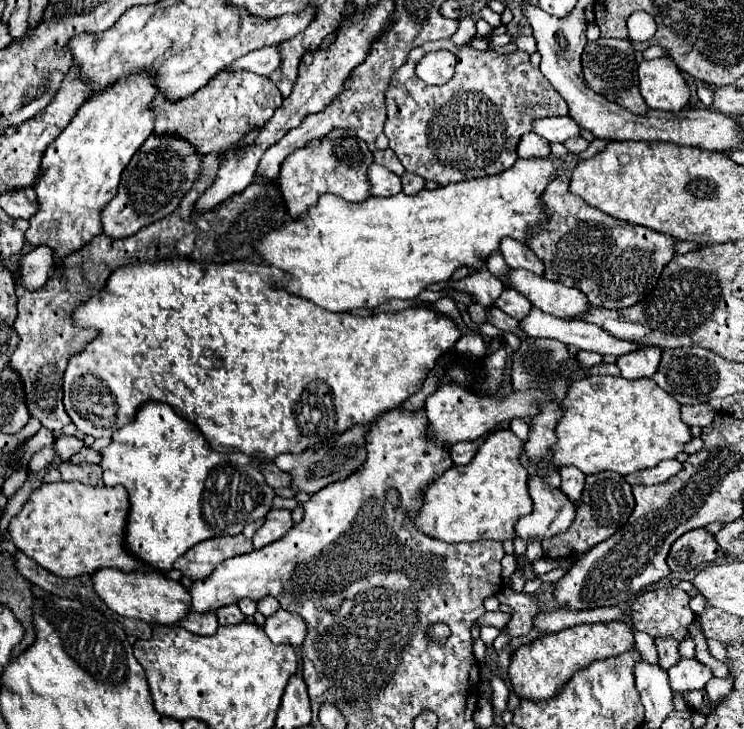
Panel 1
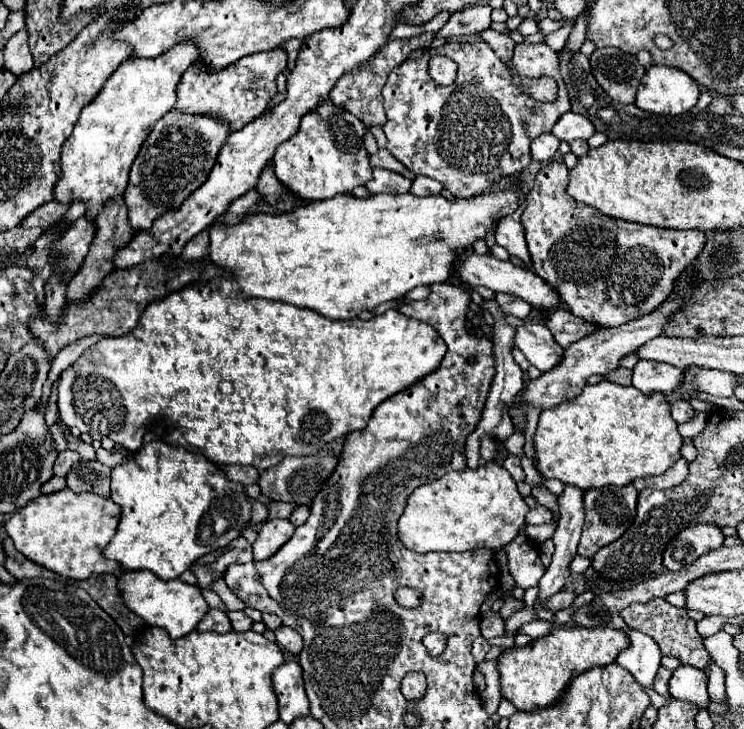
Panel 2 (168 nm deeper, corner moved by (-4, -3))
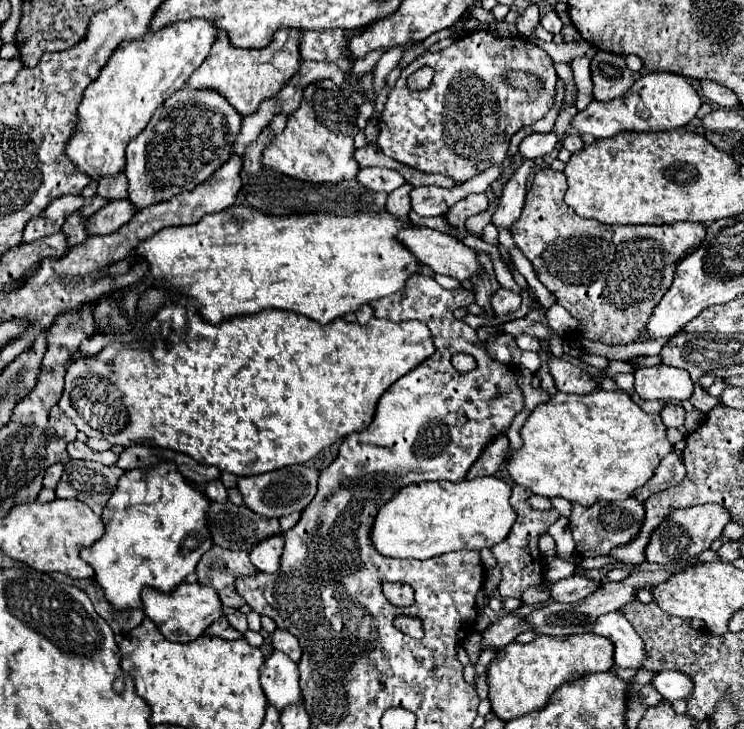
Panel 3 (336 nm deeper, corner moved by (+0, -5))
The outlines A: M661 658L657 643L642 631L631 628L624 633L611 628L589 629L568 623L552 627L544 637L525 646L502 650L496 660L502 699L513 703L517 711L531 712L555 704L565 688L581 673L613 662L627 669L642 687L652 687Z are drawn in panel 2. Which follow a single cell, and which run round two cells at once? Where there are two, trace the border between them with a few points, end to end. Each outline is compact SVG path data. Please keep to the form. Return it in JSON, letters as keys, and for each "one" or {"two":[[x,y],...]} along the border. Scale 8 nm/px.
{"A":{"two":[[626,633],[627,645],[616,655],[615,661]]}}

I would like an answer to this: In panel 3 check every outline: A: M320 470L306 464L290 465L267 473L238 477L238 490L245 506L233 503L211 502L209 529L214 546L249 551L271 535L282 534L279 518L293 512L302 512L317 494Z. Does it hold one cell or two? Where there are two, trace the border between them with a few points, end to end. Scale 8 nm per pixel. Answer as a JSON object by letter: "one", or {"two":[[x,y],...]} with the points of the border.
{"A":{"two":[[245,506],[264,516],[278,518]]}}

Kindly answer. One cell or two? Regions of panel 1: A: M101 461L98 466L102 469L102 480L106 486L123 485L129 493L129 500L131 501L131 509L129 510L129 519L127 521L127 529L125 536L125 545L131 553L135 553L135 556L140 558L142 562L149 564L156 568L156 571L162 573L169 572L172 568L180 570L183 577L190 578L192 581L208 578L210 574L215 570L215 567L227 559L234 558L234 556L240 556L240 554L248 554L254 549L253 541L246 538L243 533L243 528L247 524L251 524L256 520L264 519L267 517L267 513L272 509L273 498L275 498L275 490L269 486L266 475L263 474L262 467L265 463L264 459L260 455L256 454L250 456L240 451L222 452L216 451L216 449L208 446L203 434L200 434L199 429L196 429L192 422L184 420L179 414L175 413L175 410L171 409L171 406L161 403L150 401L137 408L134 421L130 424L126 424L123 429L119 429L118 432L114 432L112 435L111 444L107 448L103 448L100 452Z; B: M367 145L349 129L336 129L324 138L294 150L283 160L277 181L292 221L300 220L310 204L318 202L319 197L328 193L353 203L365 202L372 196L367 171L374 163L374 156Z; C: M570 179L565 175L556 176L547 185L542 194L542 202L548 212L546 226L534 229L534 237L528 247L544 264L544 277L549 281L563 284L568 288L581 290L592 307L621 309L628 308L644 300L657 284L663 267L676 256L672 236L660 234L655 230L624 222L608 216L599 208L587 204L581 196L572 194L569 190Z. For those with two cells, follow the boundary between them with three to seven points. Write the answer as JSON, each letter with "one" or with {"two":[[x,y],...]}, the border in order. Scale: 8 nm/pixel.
{"A":{"two":[[240,533],[233,535],[223,534],[203,539],[187,549],[172,564],[172,567]]},"B":"one","C":"one"}

